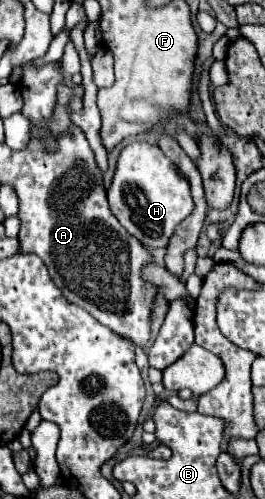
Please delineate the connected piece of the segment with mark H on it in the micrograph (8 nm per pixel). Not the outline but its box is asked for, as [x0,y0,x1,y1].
[107,142,193,248]

